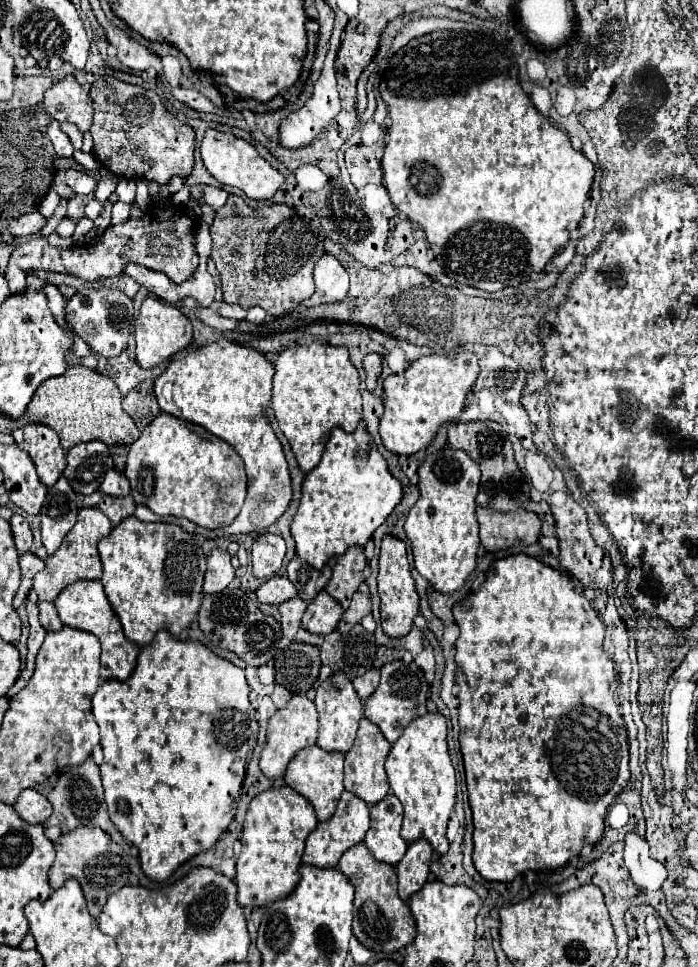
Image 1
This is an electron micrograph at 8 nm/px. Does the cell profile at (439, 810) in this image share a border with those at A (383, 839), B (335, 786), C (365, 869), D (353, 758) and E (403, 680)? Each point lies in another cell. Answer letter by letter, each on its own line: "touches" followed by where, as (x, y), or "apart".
A: touches (402, 816)
B: apart
C: apart
D: touches (385, 769)
E: touches (408, 724)

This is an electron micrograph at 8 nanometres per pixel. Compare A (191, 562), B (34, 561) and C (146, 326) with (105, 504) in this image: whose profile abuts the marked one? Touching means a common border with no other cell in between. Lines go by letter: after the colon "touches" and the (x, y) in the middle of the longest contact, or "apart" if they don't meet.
A: touches (121, 520)
B: apart
C: apart

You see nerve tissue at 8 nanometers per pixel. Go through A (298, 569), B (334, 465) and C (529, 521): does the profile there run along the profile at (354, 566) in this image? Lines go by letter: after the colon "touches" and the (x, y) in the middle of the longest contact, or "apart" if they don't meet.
A: touches (330, 576)
B: touches (344, 552)
C: apart

